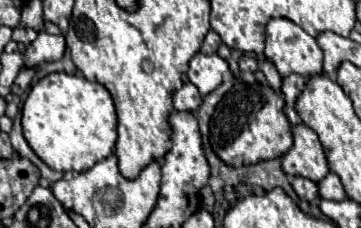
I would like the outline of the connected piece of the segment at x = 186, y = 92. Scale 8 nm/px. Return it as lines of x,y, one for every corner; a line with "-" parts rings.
190,82
184,84
180,90
176,90
172,94
172,100
174,100
176,110
186,110
186,112
194,112
202,104
202,96
198,94
196,86

